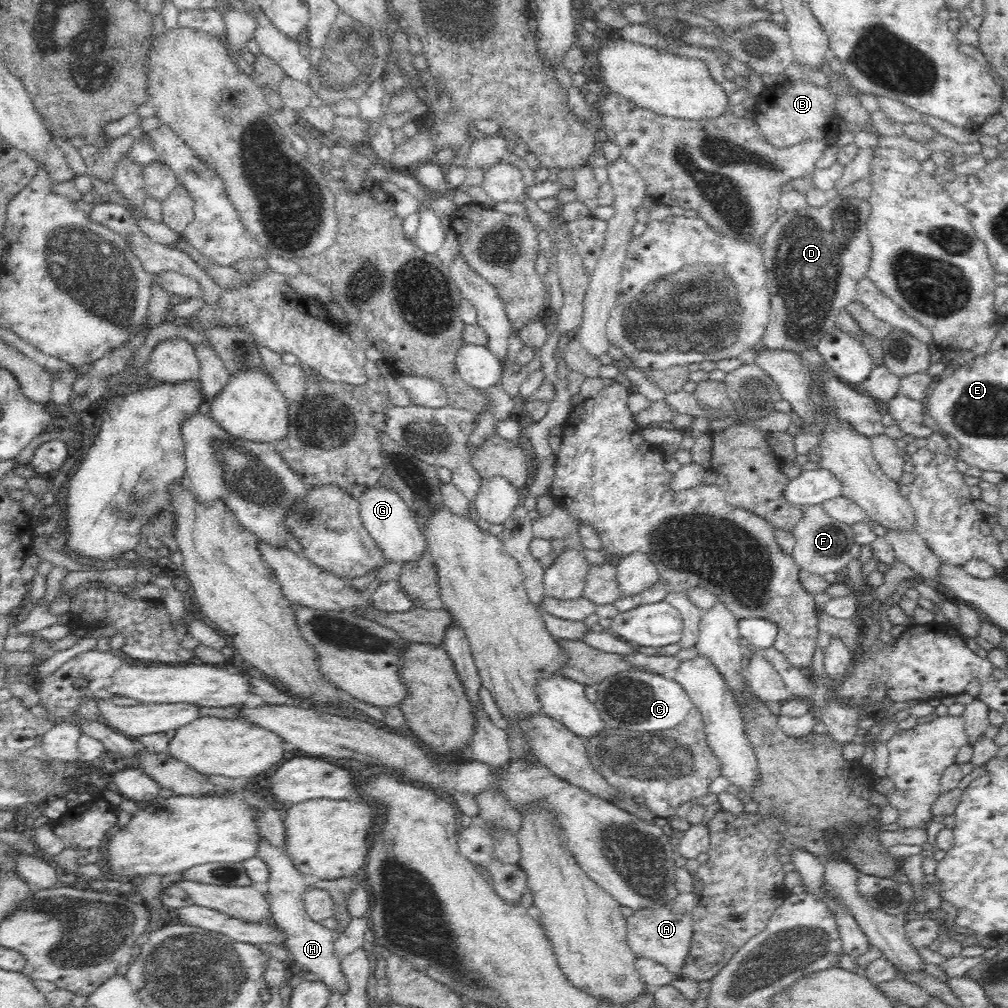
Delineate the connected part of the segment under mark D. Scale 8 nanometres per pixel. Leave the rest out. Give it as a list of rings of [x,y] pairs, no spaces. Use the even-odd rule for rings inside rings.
[[[832,194],[822,208],[807,206],[796,213],[781,214],[774,226],[764,234],[761,250],[763,264],[768,276],[768,292],[771,296],[769,321],[766,334],[751,349],[752,352],[786,350],[802,353],[804,349],[818,346],[822,336],[830,334],[840,312],[856,300],[857,283],[865,278],[871,260],[872,246],[869,242],[867,223],[871,207],[867,200],[838,198]]]

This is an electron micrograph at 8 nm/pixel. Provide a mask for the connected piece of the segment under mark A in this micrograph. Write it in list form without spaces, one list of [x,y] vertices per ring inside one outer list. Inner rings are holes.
[[[698,892],[678,893],[674,900],[662,906],[636,910],[626,918],[627,943],[636,957],[648,958],[665,966],[670,975],[680,978],[682,966],[691,946],[692,912],[698,904]]]

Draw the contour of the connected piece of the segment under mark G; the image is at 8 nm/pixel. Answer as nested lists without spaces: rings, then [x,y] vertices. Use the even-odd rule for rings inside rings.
[[[379,484],[362,492],[359,498],[359,515],[364,528],[368,531],[374,543],[380,547],[384,562],[398,562],[404,566],[407,562],[417,561],[427,550],[425,536],[416,523],[416,515],[406,504],[406,501],[389,488]]]

